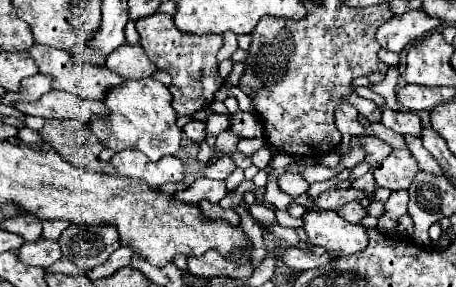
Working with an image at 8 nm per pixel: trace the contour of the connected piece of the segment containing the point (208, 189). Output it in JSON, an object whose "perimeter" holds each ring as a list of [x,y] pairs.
{"perimeter":[[[198,178],[194,184],[190,184],[186,190],[176,192],[178,200],[198,204],[200,200],[208,202],[220,202],[228,194],[228,188],[222,180],[210,180],[210,178]]]}

